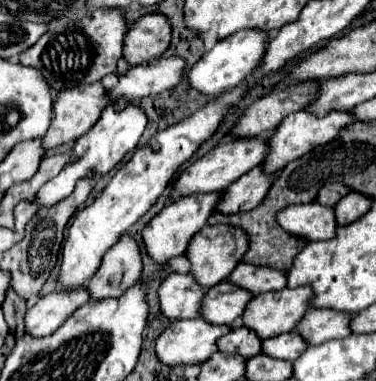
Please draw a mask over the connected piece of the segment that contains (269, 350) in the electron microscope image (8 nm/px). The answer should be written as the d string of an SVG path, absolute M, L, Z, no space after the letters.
M295 331L265 339L261 343L261 353L263 355L273 357L273 359L281 359L281 361L295 361L305 349L307 349L305 341Z

